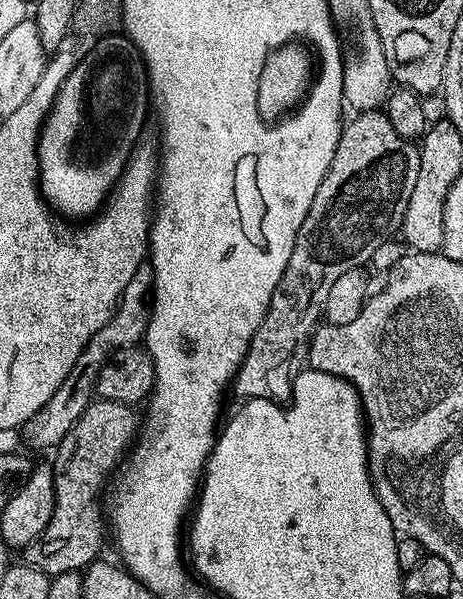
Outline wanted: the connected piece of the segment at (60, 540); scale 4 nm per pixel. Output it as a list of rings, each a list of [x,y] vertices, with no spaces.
[[[93,399],[70,434],[62,438],[60,445],[54,449],[53,456],[56,457],[50,460],[54,482],[54,514],[50,514],[50,522],[40,537],[23,549],[23,563],[42,570],[51,578],[67,572],[80,572],[101,555],[104,536],[106,540],[106,516],[101,501],[99,504],[96,499],[100,491],[102,496],[104,483],[107,480],[109,483],[110,477],[121,467],[133,447],[136,411],[130,404]]]

